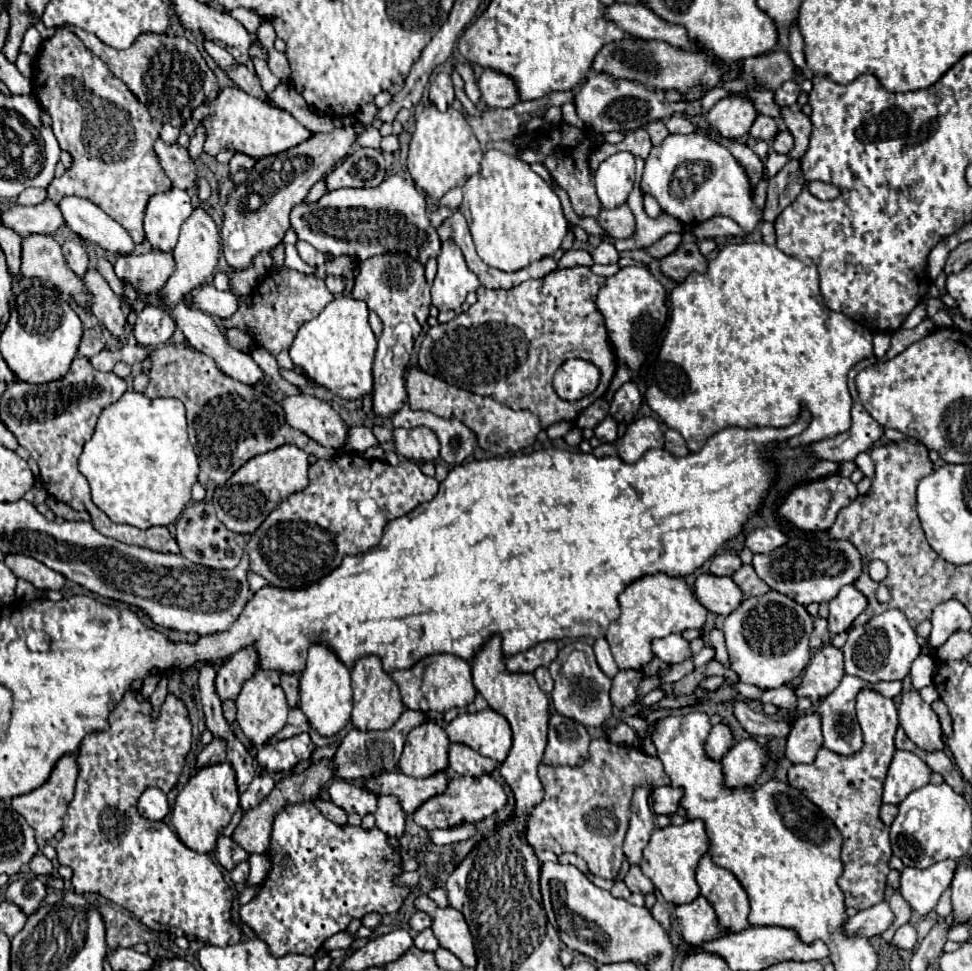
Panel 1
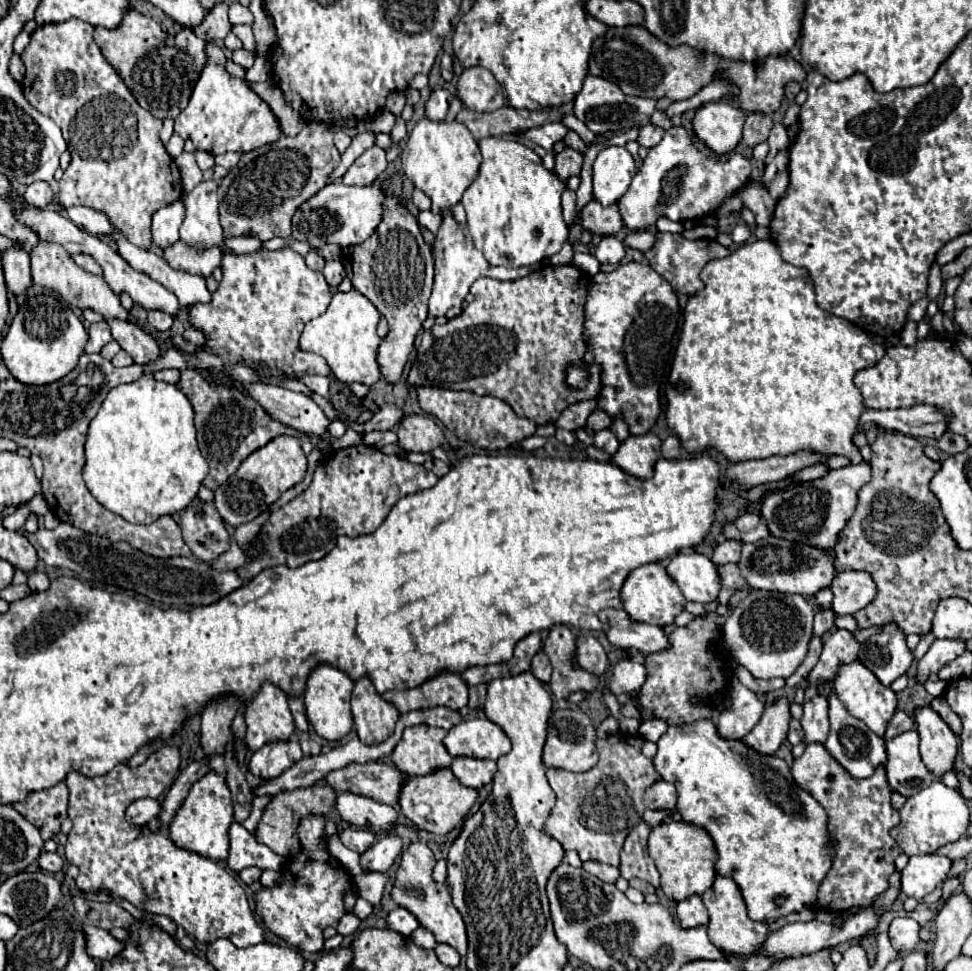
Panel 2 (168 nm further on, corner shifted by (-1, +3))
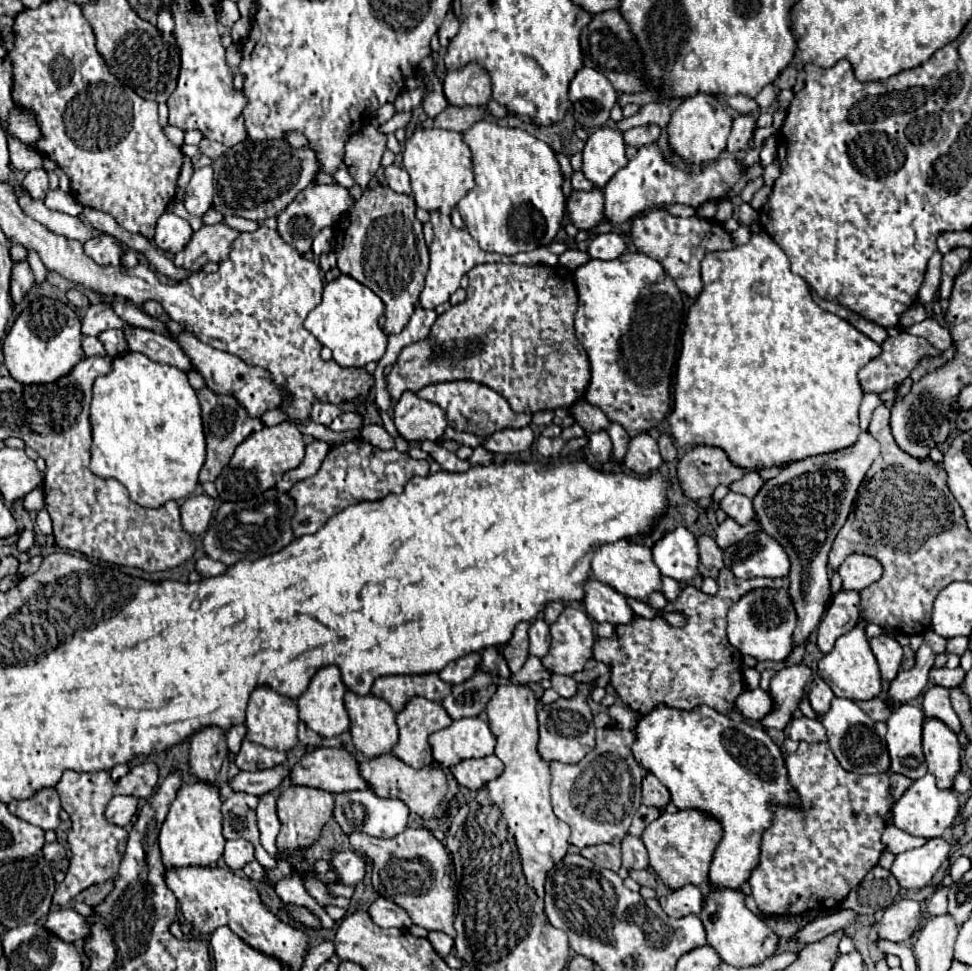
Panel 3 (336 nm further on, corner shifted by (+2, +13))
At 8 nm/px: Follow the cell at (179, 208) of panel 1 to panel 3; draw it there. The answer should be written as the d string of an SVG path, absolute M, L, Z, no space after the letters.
M165 211L157 219L153 239L159 249L163 249L167 253L177 253L177 251L181 251L181 247L185 247L191 233L193 233L193 229L185 219L181 219L173 211Z

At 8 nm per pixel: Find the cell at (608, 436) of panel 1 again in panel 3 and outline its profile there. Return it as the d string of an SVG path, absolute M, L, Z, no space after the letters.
M595 431L589 435L589 447L591 453L599 463L607 463L611 457L611 439L607 431Z

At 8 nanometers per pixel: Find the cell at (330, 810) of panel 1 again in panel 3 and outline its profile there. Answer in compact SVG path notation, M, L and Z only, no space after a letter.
M405 829L395 839L377 839L355 831L349 835L349 843L355 851L373 861L373 889L401 905L415 925L427 931L443 931L455 937L455 895L451 883L451 859L441 841L437 841L427 829Z

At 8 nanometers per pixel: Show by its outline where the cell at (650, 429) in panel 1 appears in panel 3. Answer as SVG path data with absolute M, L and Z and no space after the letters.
M639 433L629 441L623 465L633 473L651 473L661 467L663 459L659 455L657 441L649 433Z

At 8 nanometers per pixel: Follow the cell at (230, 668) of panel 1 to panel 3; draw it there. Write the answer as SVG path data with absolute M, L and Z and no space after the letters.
M217 725L203 727L191 737L191 751L189 751L191 773L201 781L213 783L227 753L229 749L225 743L225 731Z

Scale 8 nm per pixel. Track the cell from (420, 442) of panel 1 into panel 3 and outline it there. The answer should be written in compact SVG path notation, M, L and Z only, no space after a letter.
M405 393L393 409L393 421L401 437L407 441L439 441L447 429L447 417L441 407Z

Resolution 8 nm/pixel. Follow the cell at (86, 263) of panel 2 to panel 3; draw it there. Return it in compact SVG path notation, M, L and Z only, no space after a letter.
M99 235L97 239L91 239L83 245L85 255L91 257L97 265L119 265L121 259L121 247L117 245L115 237L111 235Z

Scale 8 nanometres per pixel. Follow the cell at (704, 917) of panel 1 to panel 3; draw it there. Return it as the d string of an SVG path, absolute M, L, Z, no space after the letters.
M685 885L677 891L667 893L659 899L663 911L669 917L685 917L685 915L699 915L703 907L703 895L701 889L695 885Z

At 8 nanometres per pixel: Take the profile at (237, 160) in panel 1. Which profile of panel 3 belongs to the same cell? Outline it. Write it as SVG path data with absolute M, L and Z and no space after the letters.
M203 139L199 143L199 149L201 149L203 155L207 155L211 159L217 159L217 157L221 157L227 151L227 147L223 143L215 143L215 141L209 141L209 139Z

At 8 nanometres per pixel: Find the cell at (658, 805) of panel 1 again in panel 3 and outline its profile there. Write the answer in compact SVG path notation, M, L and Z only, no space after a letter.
M647 773L643 779L643 803L665 809L669 801L671 801L671 795L667 787L653 773Z

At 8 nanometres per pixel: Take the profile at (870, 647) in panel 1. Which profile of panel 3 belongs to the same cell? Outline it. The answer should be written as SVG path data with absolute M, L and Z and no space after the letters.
M889 635L873 637L873 639L869 639L869 645L879 663L881 677L885 681L893 681L899 673L899 665L903 659L903 647L897 643L897 639L893 639Z

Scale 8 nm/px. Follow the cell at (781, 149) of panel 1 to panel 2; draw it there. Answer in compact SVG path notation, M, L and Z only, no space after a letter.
M774 123L772 131L770 131L770 137L768 137L768 143L770 143L770 155L764 160L765 164L769 164L776 157L776 153L780 149L788 149L788 143L790 141L788 141L786 127L782 123Z

